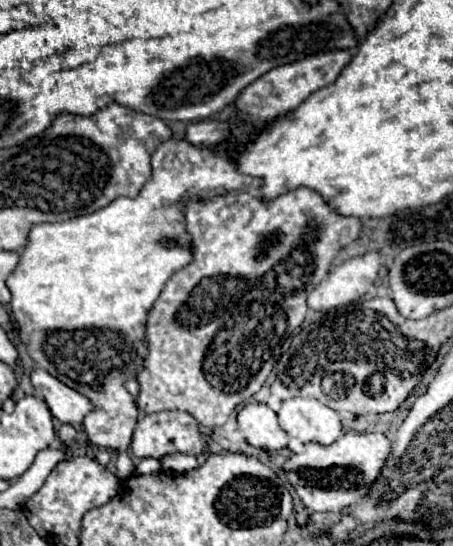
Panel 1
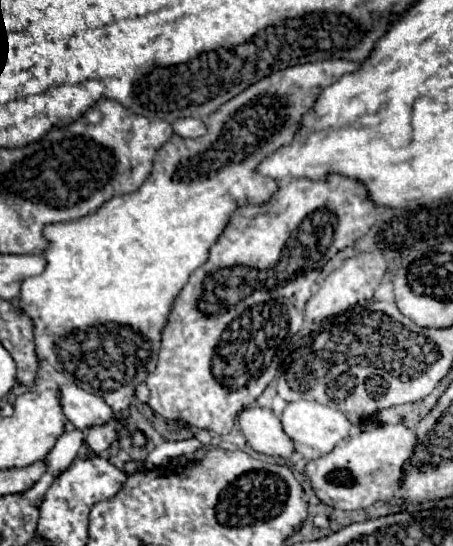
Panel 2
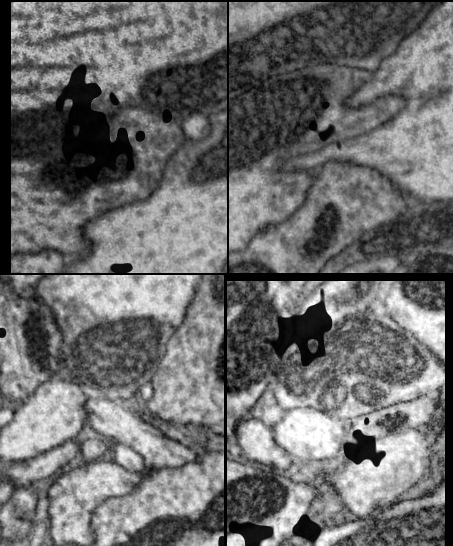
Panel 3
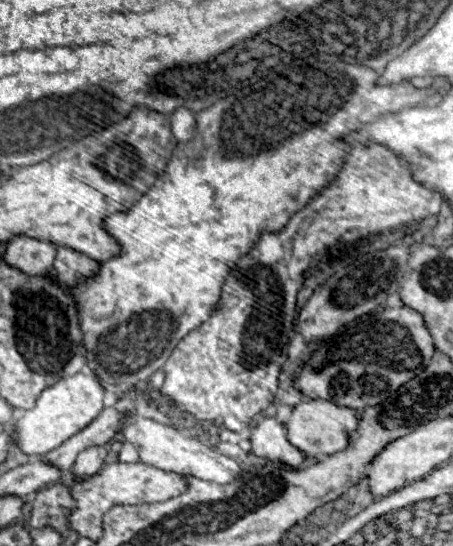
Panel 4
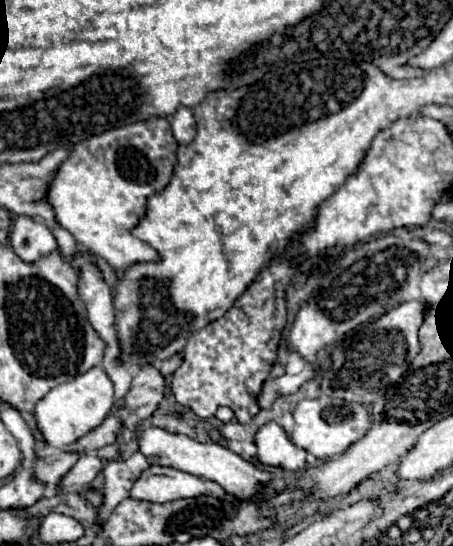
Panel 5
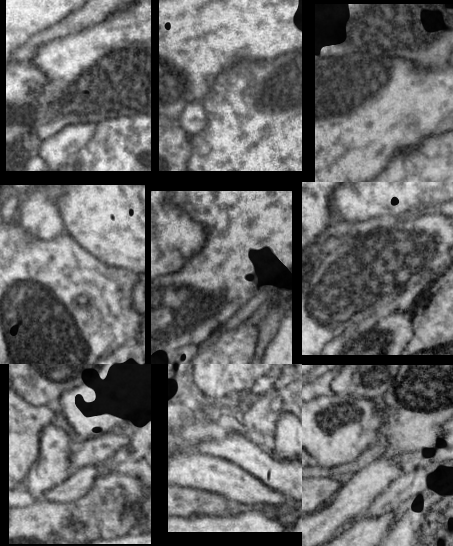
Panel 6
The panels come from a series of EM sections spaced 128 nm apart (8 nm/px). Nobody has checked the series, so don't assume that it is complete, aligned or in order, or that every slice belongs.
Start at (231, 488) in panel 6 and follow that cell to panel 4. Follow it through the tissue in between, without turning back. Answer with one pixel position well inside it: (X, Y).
(119, 483)

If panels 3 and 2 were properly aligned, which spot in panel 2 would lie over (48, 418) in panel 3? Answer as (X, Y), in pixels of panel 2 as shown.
(51, 417)

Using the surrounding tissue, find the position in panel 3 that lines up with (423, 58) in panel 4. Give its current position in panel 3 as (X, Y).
(425, 60)

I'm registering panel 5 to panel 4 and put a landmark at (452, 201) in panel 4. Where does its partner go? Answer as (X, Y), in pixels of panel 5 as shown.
(452, 201)

